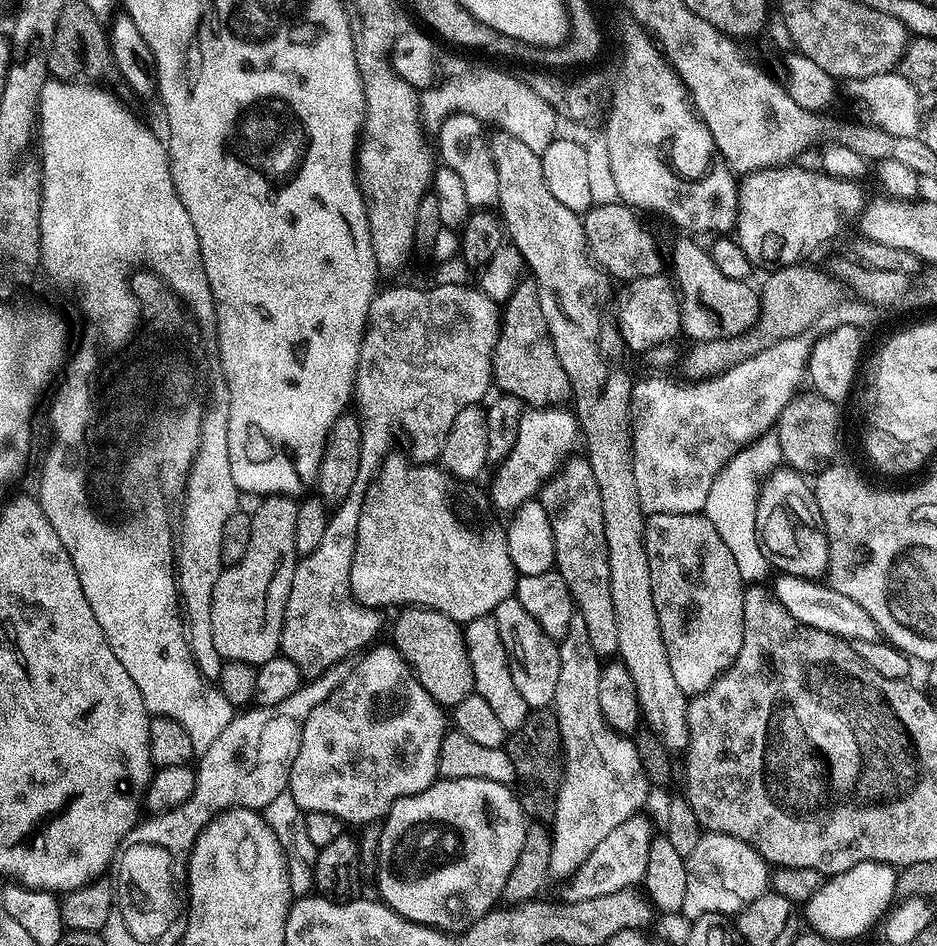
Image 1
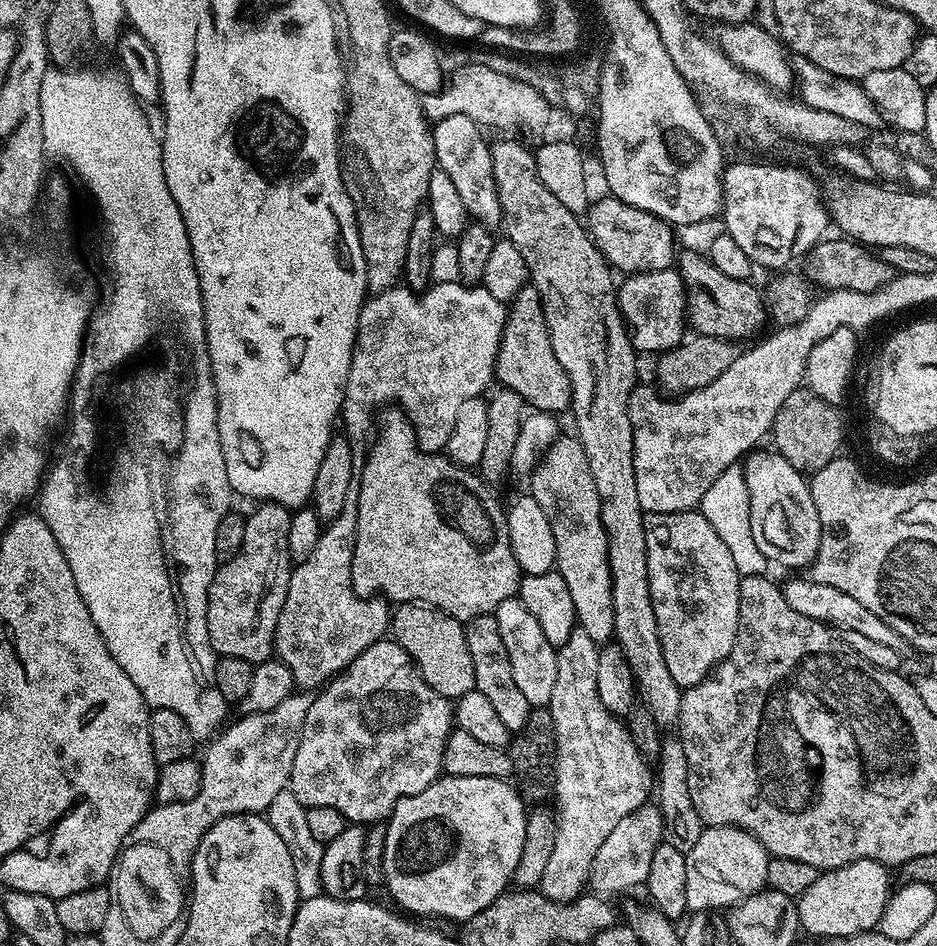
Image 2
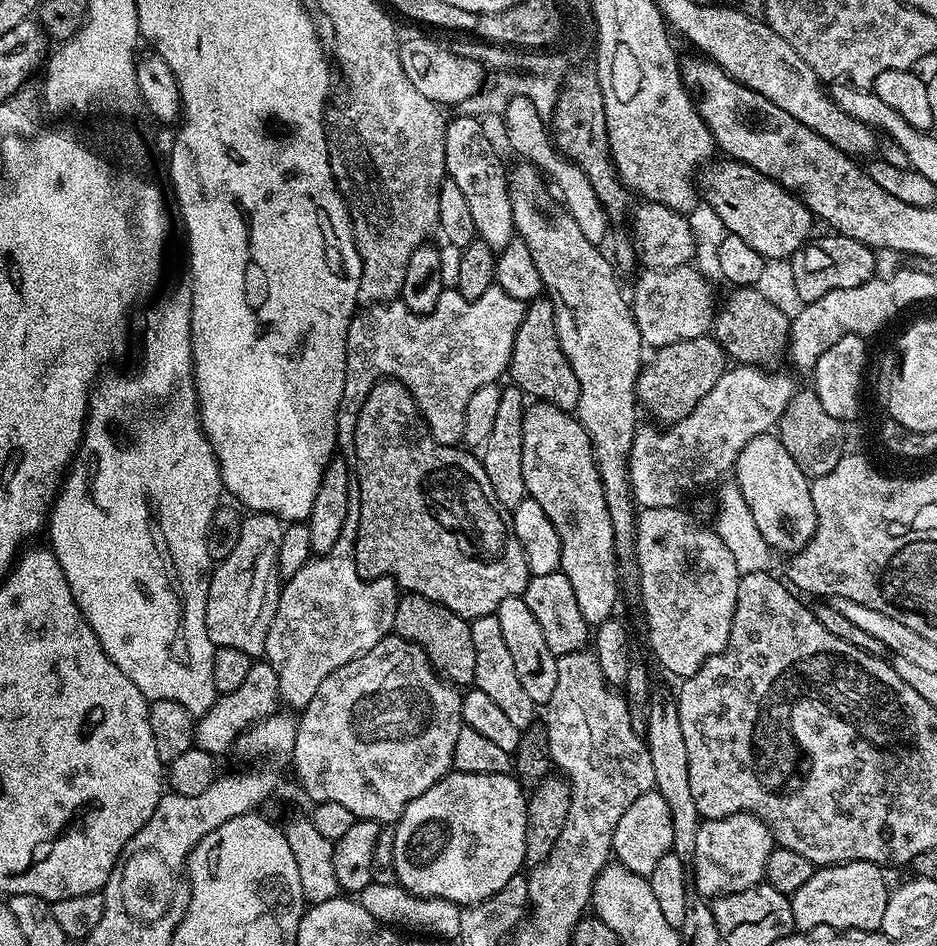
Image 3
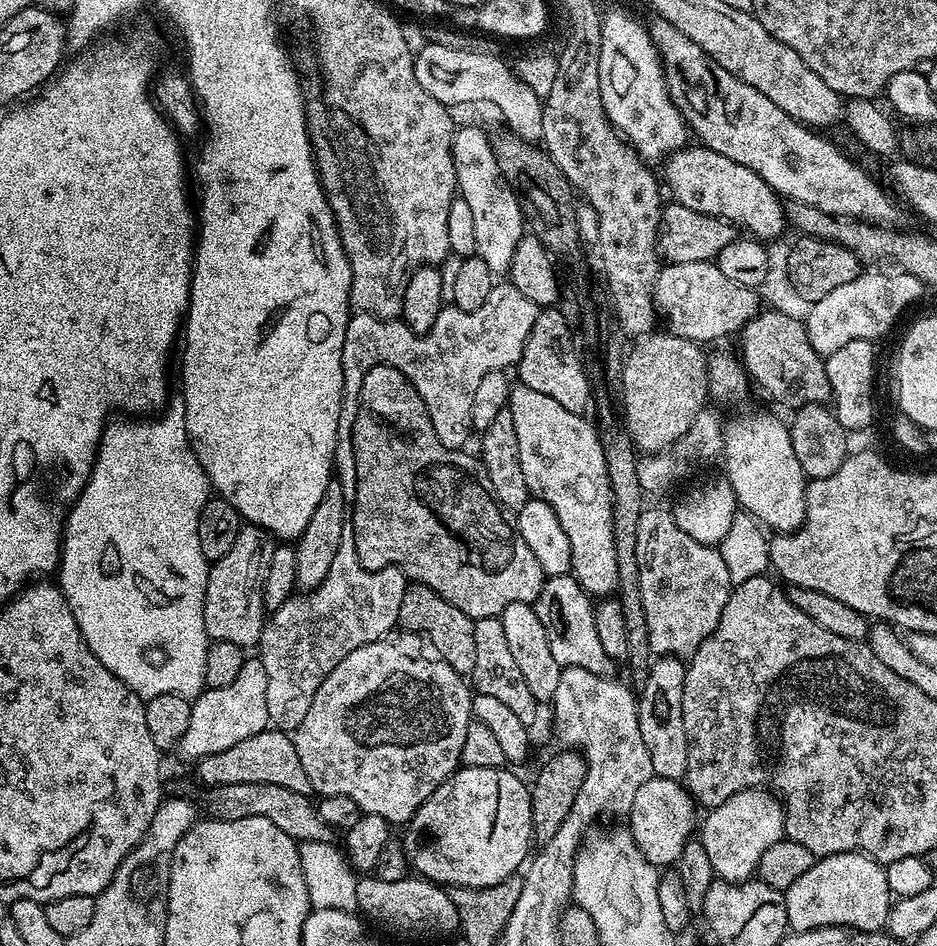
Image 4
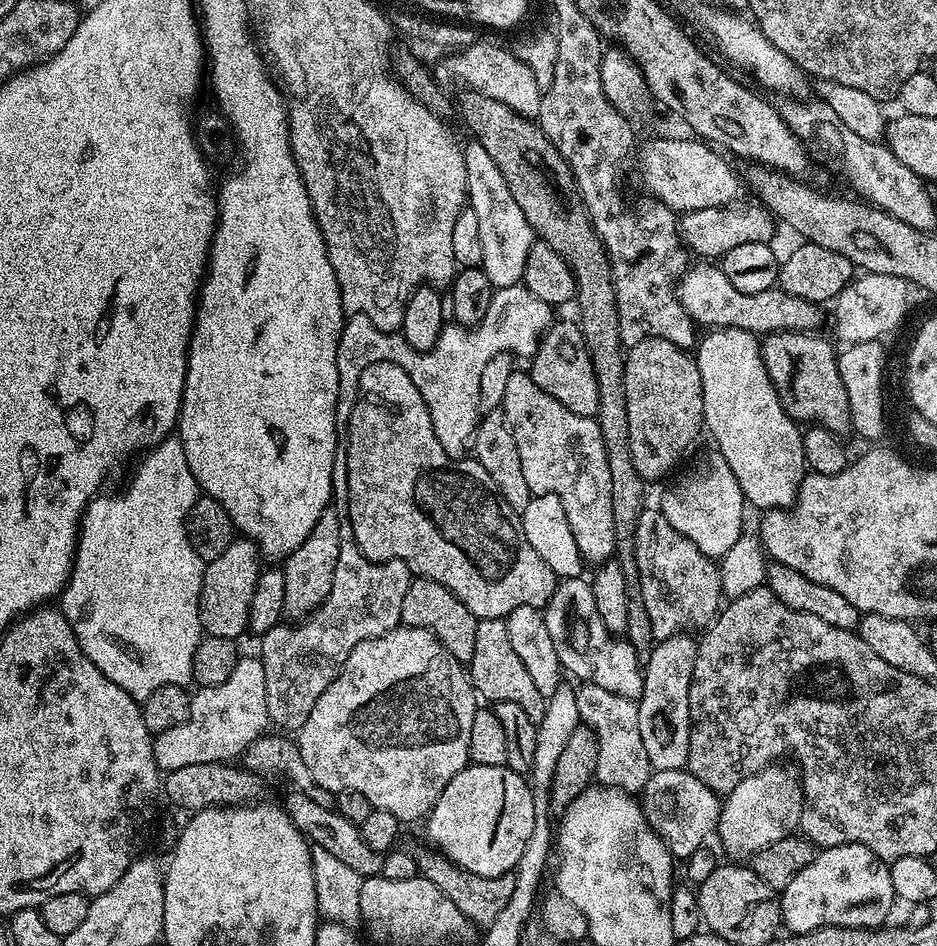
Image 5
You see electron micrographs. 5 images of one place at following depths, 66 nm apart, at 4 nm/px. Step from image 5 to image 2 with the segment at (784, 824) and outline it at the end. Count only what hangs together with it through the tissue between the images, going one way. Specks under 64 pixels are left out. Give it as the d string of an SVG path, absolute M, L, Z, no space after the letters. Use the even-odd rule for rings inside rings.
M730 826L705 827L694 848L686 855L686 902L689 909L693 913L708 912L712 908L727 910L733 904L741 904L747 896L754 895L767 885L766 870L769 859L762 842L758 842L758 838L754 838L746 830Z

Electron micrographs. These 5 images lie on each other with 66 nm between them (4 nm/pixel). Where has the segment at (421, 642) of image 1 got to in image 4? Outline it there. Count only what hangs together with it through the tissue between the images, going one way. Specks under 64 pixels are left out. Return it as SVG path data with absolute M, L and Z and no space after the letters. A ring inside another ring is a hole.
M409 583L406 594L402 594L402 607L398 609L397 625L405 632L419 632L432 643L434 650L442 654L442 658L459 676L471 677L474 670L474 621L462 614L458 606L450 606L446 598L442 598L434 590L424 584Z

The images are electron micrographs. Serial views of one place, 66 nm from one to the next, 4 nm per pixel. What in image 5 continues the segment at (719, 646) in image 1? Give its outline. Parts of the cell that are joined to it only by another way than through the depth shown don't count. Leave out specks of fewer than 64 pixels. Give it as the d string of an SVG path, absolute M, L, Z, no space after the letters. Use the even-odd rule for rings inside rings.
M645 510L638 518L636 561L642 602L646 602L646 614L650 614L653 641L659 642L683 633L691 620L707 626L716 619L722 607L717 561L702 553L694 542L670 526L659 510Z

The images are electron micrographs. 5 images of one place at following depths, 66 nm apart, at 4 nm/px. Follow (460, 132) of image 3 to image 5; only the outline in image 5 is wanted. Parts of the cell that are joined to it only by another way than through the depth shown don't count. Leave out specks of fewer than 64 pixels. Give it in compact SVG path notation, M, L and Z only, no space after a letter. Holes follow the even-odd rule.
M469 139L467 143L462 148L468 175L466 200L478 218L478 239L482 242L484 259L482 267L486 278L490 278L493 289L514 286L523 281L526 258L534 243L534 233L530 222L526 222L526 214L522 214L518 202L514 202L514 194L510 194L510 186L506 186L502 170L494 166L490 154L486 154L477 140Z

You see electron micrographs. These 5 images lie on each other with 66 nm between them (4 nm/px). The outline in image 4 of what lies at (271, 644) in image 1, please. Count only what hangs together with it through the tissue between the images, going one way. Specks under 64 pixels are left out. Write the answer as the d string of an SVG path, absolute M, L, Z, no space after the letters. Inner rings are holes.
M245 523L240 533L234 538L234 546L222 554L222 558L211 561L204 595L204 625L209 641L221 640L234 642L234 646L245 650L250 646L259 645L260 635L264 629L266 609L264 607L264 570L270 551L270 537L265 528L256 528L253 524Z

